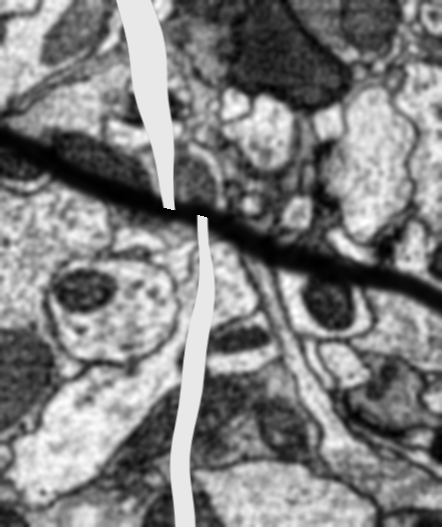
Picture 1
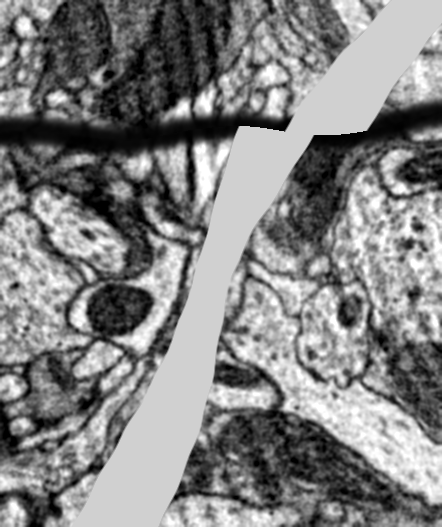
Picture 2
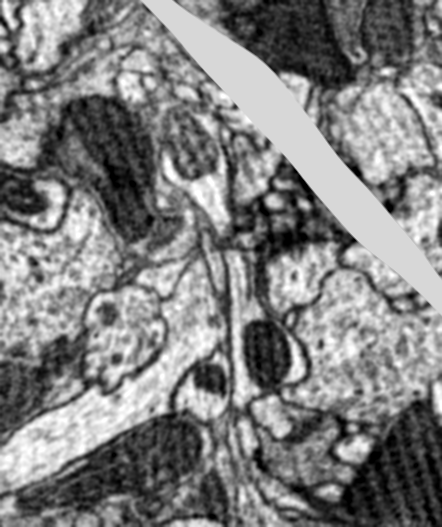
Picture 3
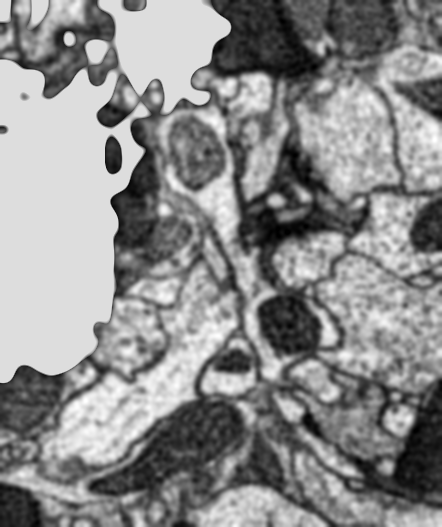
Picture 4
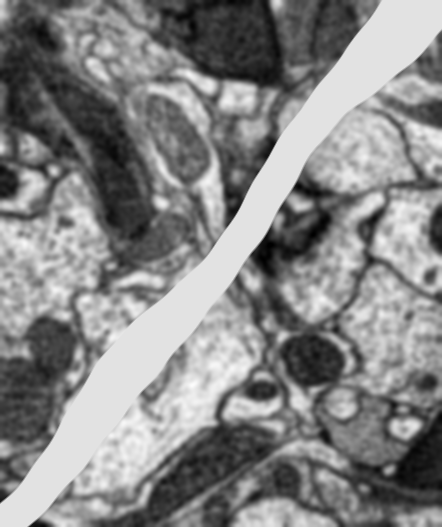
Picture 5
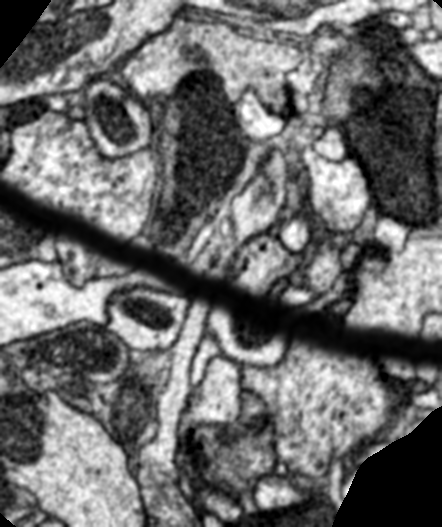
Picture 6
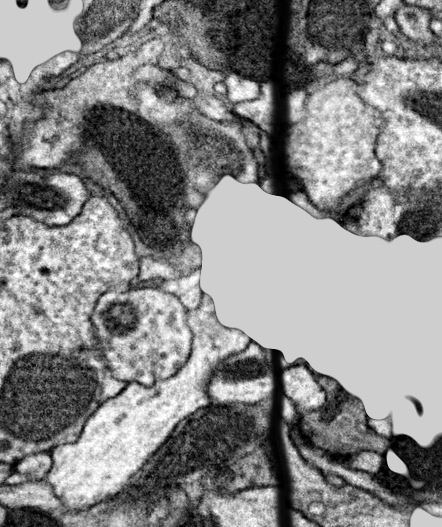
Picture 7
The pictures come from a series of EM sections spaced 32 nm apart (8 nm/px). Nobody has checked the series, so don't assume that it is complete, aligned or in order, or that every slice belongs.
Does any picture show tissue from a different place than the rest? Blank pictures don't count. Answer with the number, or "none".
none

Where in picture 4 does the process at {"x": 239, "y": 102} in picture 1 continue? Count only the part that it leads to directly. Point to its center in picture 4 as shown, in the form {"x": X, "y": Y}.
{"x": 227, "y": 88}

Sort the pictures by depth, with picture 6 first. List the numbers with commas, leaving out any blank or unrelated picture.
6, 1, 7, 2, 3, 4, 5

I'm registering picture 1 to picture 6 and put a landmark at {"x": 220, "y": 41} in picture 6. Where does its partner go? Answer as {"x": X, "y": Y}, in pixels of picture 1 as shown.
{"x": 61, "y": 105}

